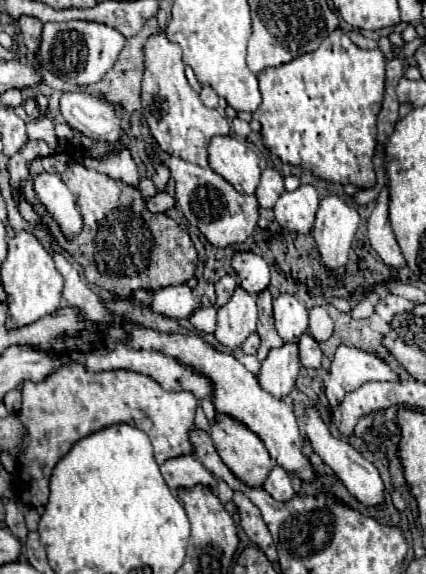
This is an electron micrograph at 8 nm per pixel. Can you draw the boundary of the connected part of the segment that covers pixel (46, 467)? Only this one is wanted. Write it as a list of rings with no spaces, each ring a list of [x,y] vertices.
[[[69,362],[59,366],[53,374],[49,374],[41,382],[23,382],[23,404],[17,412],[17,418],[25,426],[25,438],[19,444],[21,452],[17,458],[17,496],[23,504],[27,506],[45,506],[49,498],[49,478],[55,468],[55,464],[71,450],[71,446],[85,438],[91,432],[97,432],[101,428],[127,422],[137,428],[141,428],[149,438],[155,448],[155,460],[161,464],[167,458],[175,458],[181,454],[191,454],[191,442],[189,442],[189,430],[195,428],[193,416],[197,408],[197,400],[191,392],[169,392],[163,390],[153,378],[143,376],[139,372],[131,370],[109,370],[109,372],[87,372],[81,364]]]

